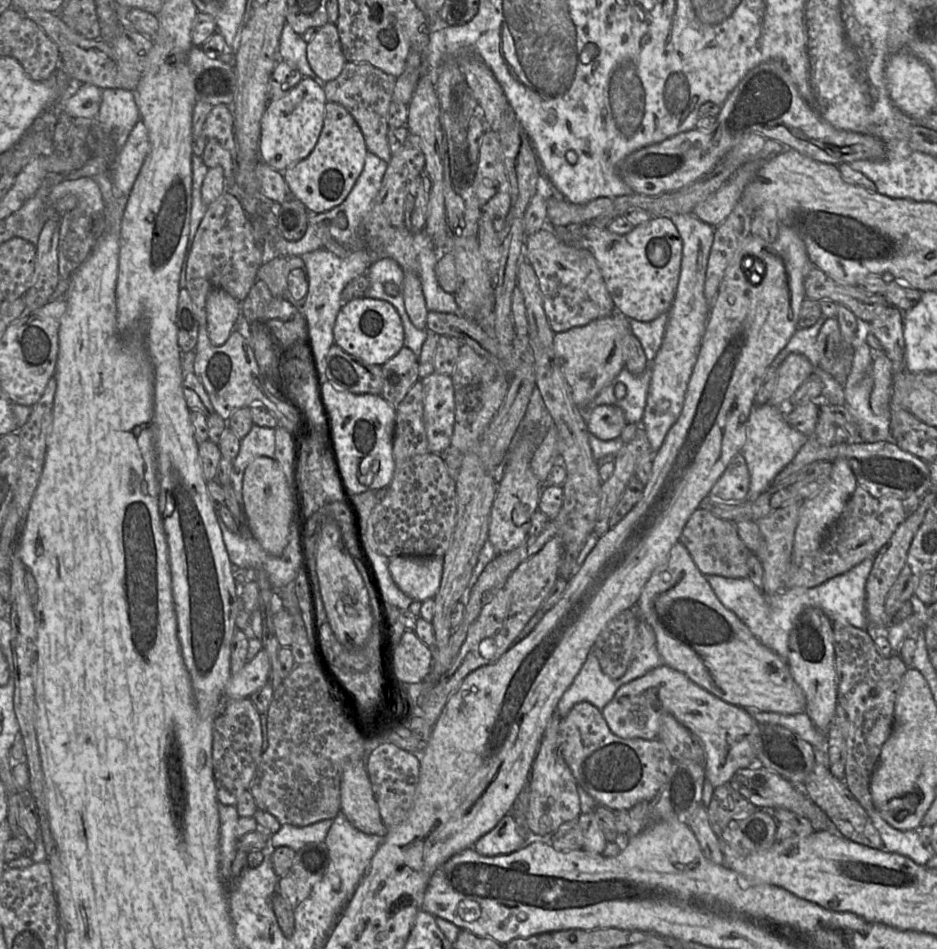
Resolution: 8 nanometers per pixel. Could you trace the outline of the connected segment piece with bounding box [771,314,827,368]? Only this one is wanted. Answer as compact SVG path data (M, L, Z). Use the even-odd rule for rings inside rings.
M822 314L813 326L804 329L797 328L787 345L779 352L771 365L778 368L789 354L800 353L805 355L815 368L818 367L819 352L817 335L826 319L827 317Z

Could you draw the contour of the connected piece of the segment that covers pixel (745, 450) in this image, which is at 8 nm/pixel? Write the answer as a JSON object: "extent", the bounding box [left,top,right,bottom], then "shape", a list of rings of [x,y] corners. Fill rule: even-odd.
{"extent":[740,402,809,499],"shape":[[[771,402],[764,405],[754,404],[747,421],[746,441],[740,450],[740,454],[744,457],[750,473],[750,491],[747,499],[756,499],[762,494],[770,486],[777,474],[793,460],[809,437],[788,425],[784,418],[784,409],[778,409]]]}

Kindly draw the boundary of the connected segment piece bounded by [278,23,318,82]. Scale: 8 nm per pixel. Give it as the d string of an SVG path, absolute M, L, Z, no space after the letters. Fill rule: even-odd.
M286 23L280 37L279 59L293 63L304 77L310 77L318 82L308 63L306 49L307 43Z

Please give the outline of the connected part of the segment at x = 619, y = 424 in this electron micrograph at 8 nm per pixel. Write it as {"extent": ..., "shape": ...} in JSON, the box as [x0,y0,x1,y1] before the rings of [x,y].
{"extent":[583,405,628,440],"shape":[[[591,405],[583,411],[589,433],[602,440],[619,438],[628,424],[624,411],[615,405]]]}

